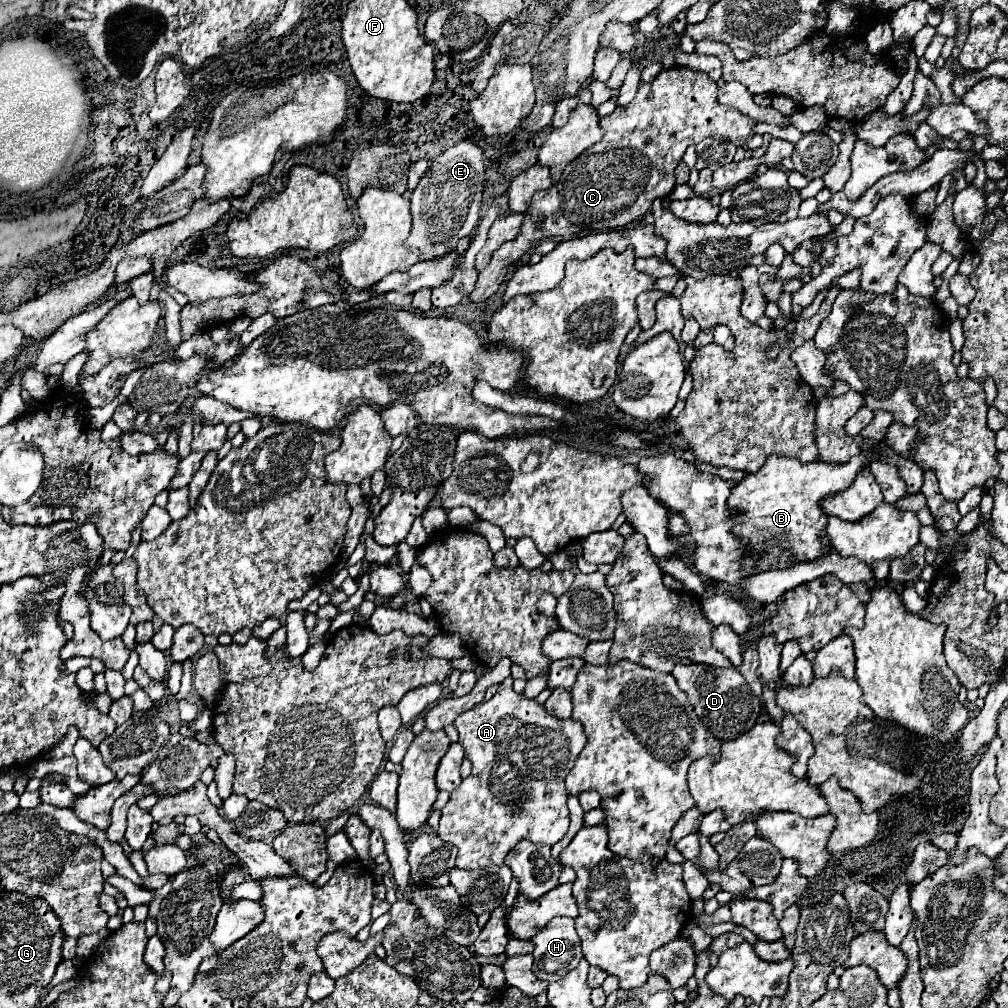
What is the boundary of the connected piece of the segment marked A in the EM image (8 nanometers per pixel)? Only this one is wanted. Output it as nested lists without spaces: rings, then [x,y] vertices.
[[[506,677],[490,701],[482,701],[456,717],[454,727],[460,733],[464,755],[472,761],[470,777],[462,779],[458,789],[452,791],[450,801],[442,809],[438,837],[458,847],[456,867],[478,869],[490,863],[502,865],[508,851],[520,841],[542,845],[558,843],[568,831],[568,807],[564,777],[574,767],[576,757],[586,745],[586,733],[580,721],[558,721],[550,717],[534,699],[514,693],[512,679]]]

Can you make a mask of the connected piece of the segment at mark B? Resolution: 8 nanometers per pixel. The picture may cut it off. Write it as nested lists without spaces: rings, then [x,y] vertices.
[[[860,453],[846,465],[830,465],[822,461],[800,463],[798,459],[770,455],[760,471],[746,475],[738,485],[734,485],[732,495],[728,497],[728,507],[736,519],[736,525],[732,527],[734,533],[740,541],[746,541],[746,549],[742,551],[748,551],[748,555],[740,559],[742,573],[766,573],[786,569],[790,563],[812,563],[828,557],[834,549],[820,543],[826,515],[818,509],[818,501],[846,489],[854,481],[858,467],[868,465],[870,459],[870,453]]]

